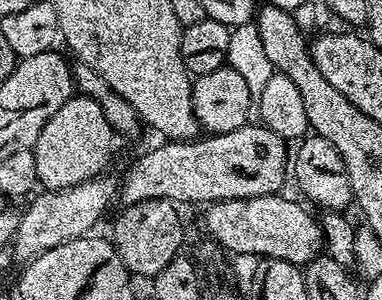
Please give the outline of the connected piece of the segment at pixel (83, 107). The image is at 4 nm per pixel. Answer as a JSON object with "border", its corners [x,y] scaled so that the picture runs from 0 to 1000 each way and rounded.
{"border":[[[188,313],[183,330],[118,403],[118,430],[97,457],[92,533],[102,623],[126,637],[181,630],[236,597],[254,597],[283,567],[301,503],[306,443],[275,403],[275,377],[251,330],[230,317]]]}

